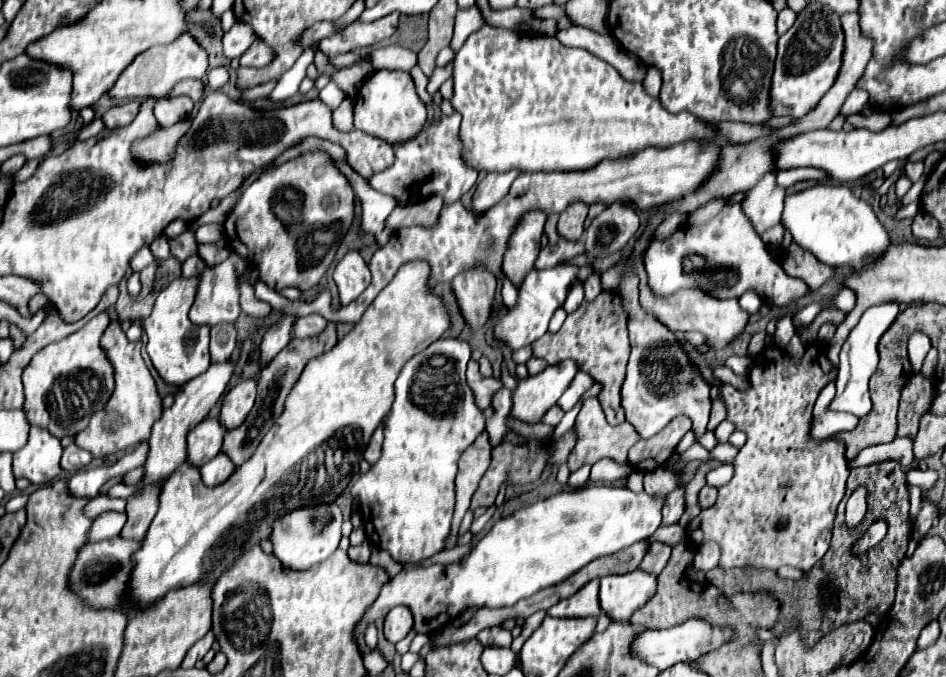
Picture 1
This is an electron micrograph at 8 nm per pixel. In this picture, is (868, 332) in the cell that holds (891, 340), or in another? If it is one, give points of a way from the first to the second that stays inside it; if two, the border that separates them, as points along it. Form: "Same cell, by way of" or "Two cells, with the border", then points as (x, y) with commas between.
Two cells, with the border (866, 416), (873, 407), (871, 392), (869, 392), (869, 380), (877, 371), (879, 363), (878, 343), (882, 335), (890, 327)

